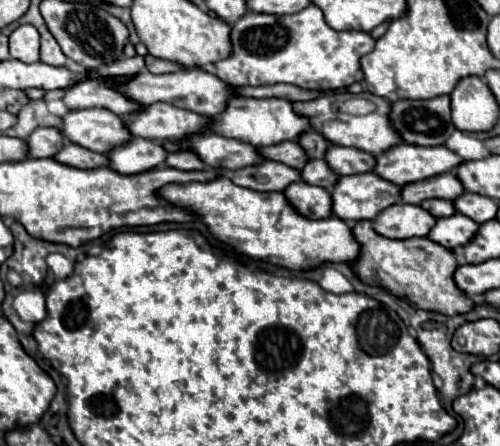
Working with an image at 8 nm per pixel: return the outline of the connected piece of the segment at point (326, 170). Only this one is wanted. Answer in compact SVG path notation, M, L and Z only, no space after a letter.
M309 160L307 168L301 170L301 178L307 184L315 184L327 190L339 182L339 174L325 160Z

